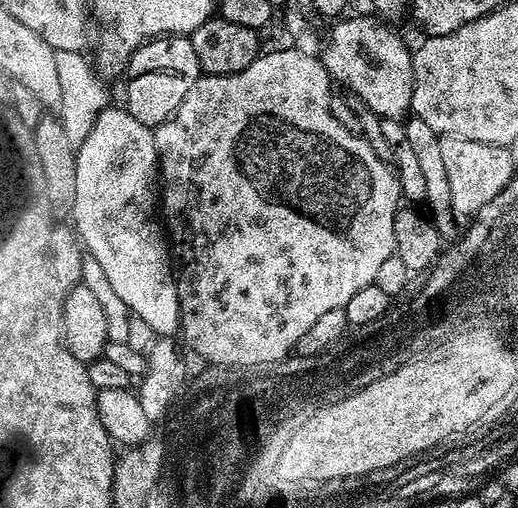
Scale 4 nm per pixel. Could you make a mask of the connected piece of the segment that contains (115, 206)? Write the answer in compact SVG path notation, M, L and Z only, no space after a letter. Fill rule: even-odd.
M106 107L98 117L98 121L91 129L91 133L84 139L82 145L76 148L77 162L75 163L75 203L71 210L72 228L75 230L76 236L79 238L80 244L83 246L84 252L88 256L95 258L103 272L107 275L108 282L111 283L112 290L116 292L126 303L130 314L136 320L147 323L147 327L151 327L154 335L173 335L176 334L181 327L181 304L179 303L179 295L177 294L177 282L175 280L175 269L171 264L171 249L167 244L166 234L163 232L163 225L155 216L155 210L159 205L159 166L157 164L157 144L153 138L154 130L150 126L139 123L139 119L135 119L135 115L131 115L128 109L124 107Z

